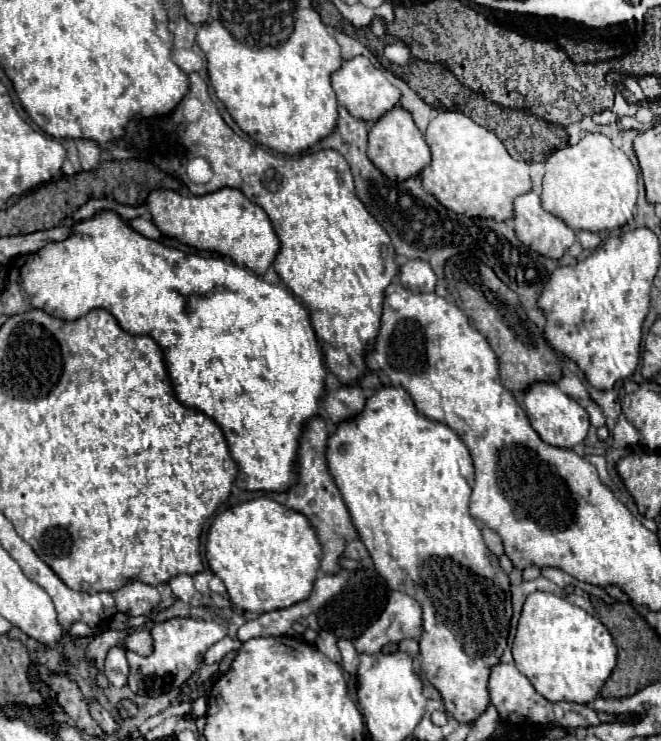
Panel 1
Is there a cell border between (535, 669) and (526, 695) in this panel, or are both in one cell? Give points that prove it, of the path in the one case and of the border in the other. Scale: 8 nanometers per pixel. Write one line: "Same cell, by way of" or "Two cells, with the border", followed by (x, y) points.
Two cells, with the border (514, 663), (516, 668), (530, 680), (536, 692), (539, 692), (546, 700), (550, 702), (577, 702), (578, 704), (586, 705)

